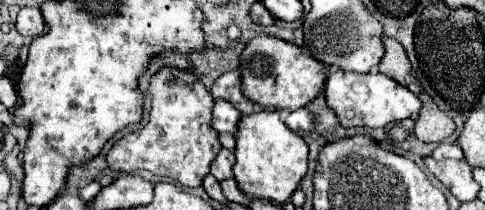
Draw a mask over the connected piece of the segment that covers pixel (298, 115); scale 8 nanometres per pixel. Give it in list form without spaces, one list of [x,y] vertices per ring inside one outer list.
[[[298,108],[290,114],[284,114],[284,122],[294,130],[294,132],[300,132],[300,130],[314,130],[314,114],[308,112],[306,108]]]

